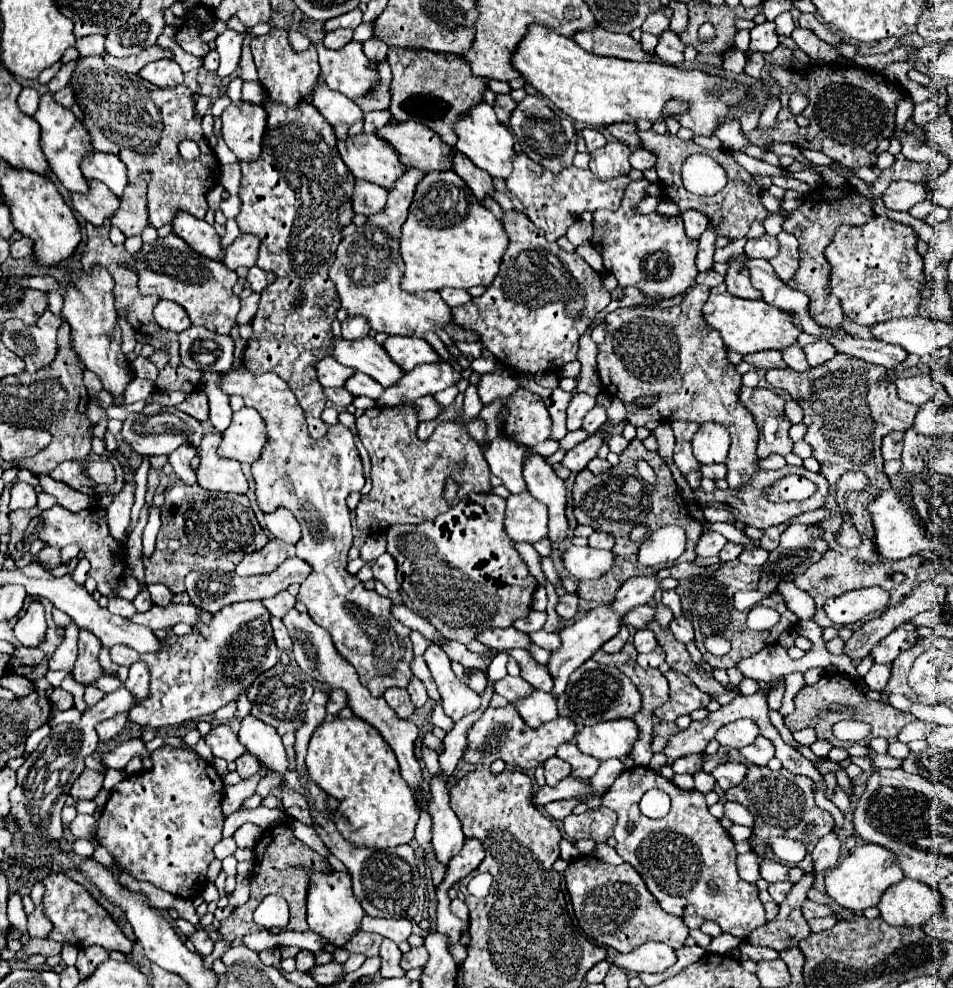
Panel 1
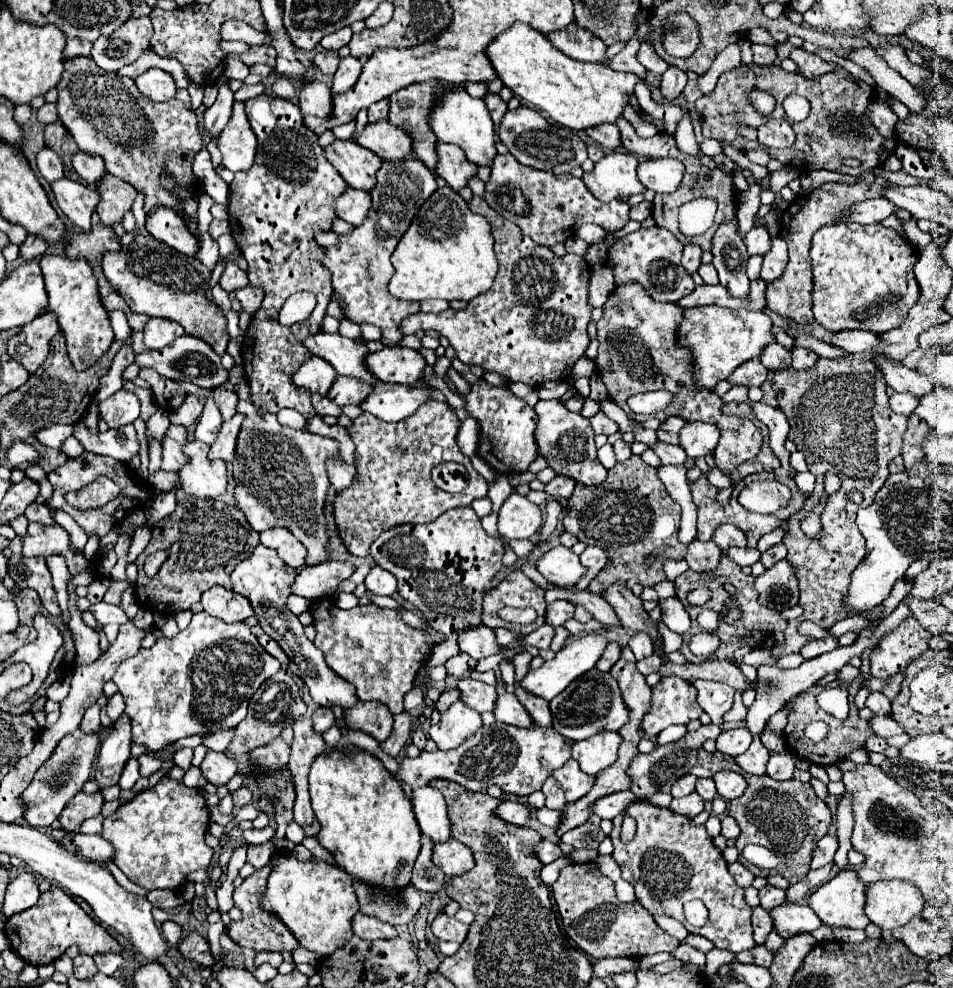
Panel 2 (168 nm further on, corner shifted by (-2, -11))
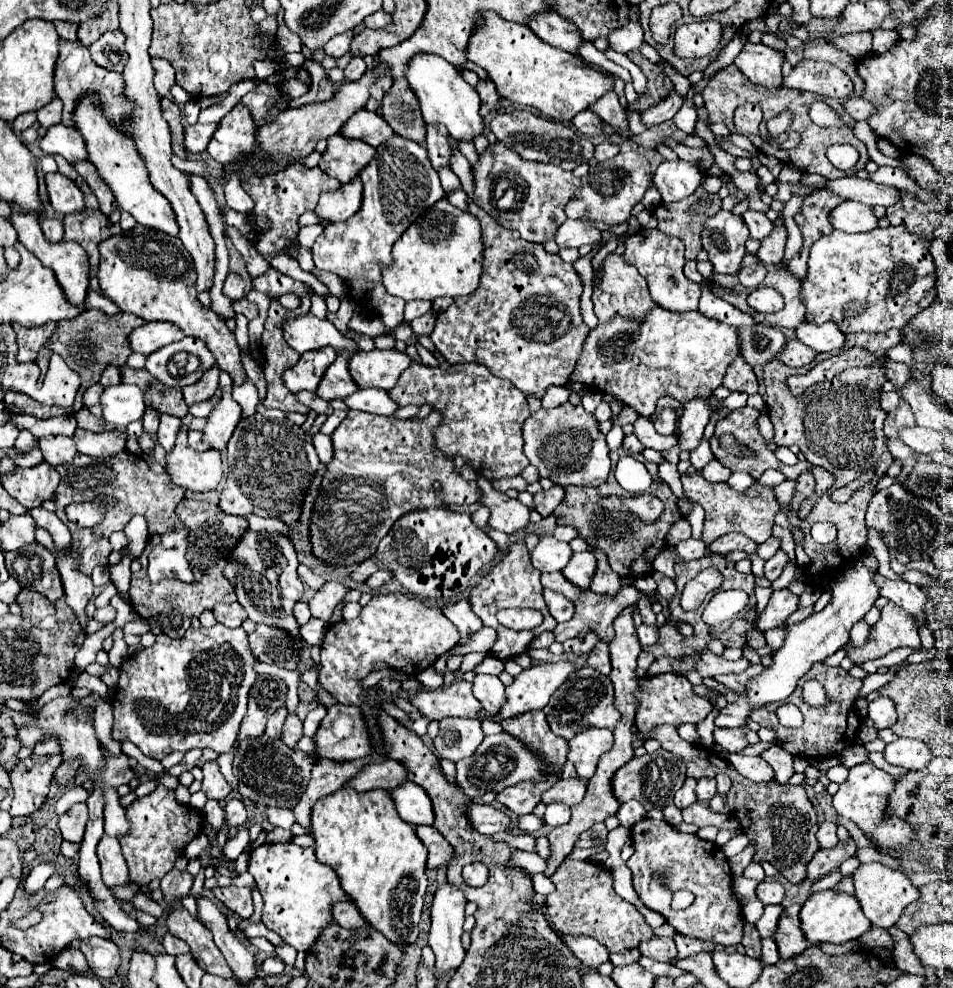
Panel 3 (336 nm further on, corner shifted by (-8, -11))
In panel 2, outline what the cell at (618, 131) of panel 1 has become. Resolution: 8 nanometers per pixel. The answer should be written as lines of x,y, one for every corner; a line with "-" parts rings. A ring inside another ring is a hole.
601,125
601,127
597,127
597,129
587,129
587,135
589,135
595,143
599,143
599,145
611,149
611,151
623,147
623,145
621,145
621,133
619,133
617,125

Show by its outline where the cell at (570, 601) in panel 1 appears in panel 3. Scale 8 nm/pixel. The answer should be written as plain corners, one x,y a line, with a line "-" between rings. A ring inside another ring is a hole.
543,589
543,599
545,599
547,607
549,607
549,613
559,623
569,621
573,617
573,603
567,597
563,597
563,595
559,595
559,593
551,591
551,589

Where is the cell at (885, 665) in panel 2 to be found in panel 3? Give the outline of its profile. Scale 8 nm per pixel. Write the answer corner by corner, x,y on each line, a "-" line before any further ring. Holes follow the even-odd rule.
887,603
881,609
881,619
869,631
869,641
863,647
855,647
849,641
841,649
853,665
861,665
869,659
885,657
897,647
921,647
921,641
913,617
905,609
899,609
899,605

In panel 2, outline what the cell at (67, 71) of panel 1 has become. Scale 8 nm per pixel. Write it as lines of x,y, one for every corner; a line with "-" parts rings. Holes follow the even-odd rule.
45,103
39,111
37,111
37,119
41,123
53,123
57,119
57,103

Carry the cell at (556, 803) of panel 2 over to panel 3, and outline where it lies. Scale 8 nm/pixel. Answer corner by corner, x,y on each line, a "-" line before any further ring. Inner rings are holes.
555,803
555,805
549,805
547,811
545,811
545,823
551,825
551,827
557,827
557,825
567,823
569,817
571,817
571,811
569,811
567,805

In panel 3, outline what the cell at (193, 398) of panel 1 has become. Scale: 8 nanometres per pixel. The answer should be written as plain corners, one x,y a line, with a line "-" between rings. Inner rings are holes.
211,367
207,373
203,373
203,377
197,383
183,387
185,403
193,405
193,403
209,399
215,393
215,389
217,389
217,381
219,381
219,369

